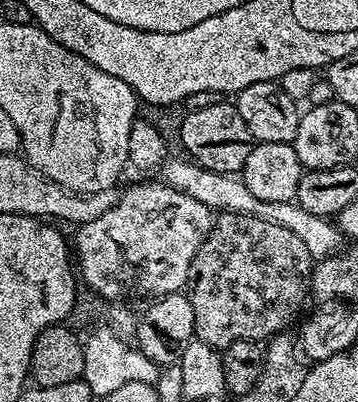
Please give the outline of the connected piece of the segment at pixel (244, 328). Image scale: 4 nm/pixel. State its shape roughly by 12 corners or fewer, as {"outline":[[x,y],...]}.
{"outline":[[218,212],[189,265],[195,338],[284,332],[309,297],[301,237]]}

